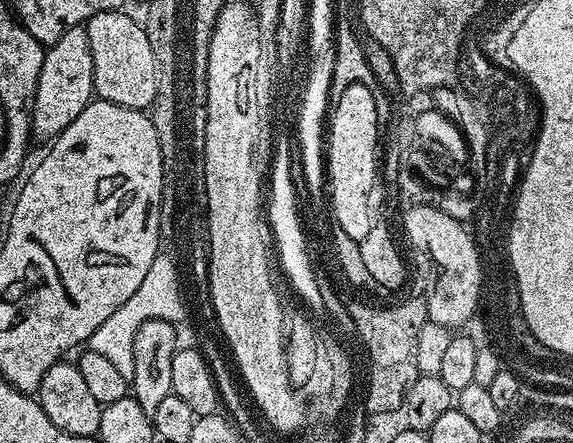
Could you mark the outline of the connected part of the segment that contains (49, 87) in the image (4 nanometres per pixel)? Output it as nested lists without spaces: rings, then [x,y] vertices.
[[[84,27],[63,30],[63,38],[59,42],[45,48],[43,70],[39,70],[39,82],[35,88],[33,99],[33,123],[31,136],[34,141],[56,140],[75,118],[94,99],[93,67],[91,66],[91,46],[87,42]]]

